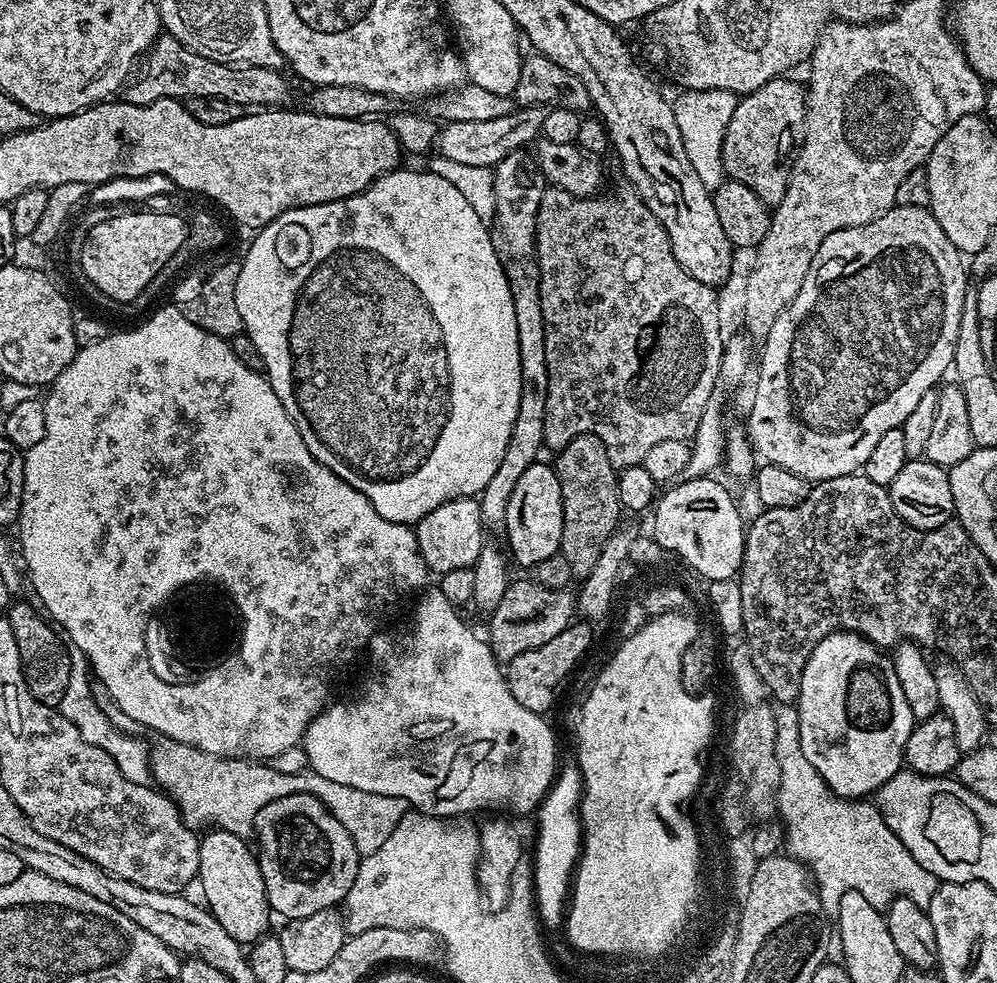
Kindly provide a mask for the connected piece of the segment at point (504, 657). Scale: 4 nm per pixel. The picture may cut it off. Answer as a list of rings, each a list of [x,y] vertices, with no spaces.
[[[531,578],[513,579],[506,594],[502,594],[502,602],[498,602],[497,608],[487,617],[486,639],[491,644],[496,659],[507,662],[562,634],[562,630],[573,623],[575,612],[576,598],[571,591],[542,587]]]

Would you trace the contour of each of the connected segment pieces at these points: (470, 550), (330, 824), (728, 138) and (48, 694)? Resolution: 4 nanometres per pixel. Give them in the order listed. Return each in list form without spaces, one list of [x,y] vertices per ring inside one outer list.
[[[471,496],[442,502],[438,510],[430,510],[414,525],[418,550],[429,573],[443,574],[452,570],[472,568],[486,543],[486,529],[479,499]]]
[[[290,794],[262,806],[256,815],[254,840],[260,843],[258,859],[268,895],[268,907],[275,915],[277,912],[284,916],[285,921],[306,918],[310,914],[318,914],[318,910],[336,908],[348,895],[350,886],[354,886],[362,859],[360,852],[350,834],[346,834],[346,826],[342,826],[342,822],[330,814],[321,800],[310,794]]]
[[[790,78],[766,82],[748,95],[741,95],[736,102],[734,114],[726,126],[722,142],[722,158],[725,173],[731,179],[742,182],[763,204],[775,206],[786,194],[792,163],[804,141],[806,122],[806,88]]]
[[[16,604],[12,609],[7,609],[6,615],[18,642],[18,654],[22,658],[22,670],[30,694],[38,702],[59,709],[60,703],[67,698],[68,691],[72,688],[73,653],[66,647],[61,633],[39,611],[37,612],[28,604]]]

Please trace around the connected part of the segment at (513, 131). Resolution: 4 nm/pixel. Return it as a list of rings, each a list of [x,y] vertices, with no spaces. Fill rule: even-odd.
[[[523,105],[505,117],[493,118],[491,121],[446,122],[438,132],[436,146],[439,155],[464,166],[494,168],[512,151],[531,145],[539,137],[548,113],[549,109],[545,105]]]

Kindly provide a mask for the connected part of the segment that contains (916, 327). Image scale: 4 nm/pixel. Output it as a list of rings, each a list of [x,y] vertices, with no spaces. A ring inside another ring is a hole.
[[[893,206],[890,211],[883,212],[877,220],[868,224],[834,230],[834,234],[830,234],[822,242],[822,246],[818,246],[818,254],[814,254],[814,262],[810,262],[802,290],[798,290],[786,310],[778,314],[774,326],[770,326],[770,334],[762,341],[764,350],[758,354],[760,373],[756,376],[756,389],[752,392],[752,405],[748,408],[748,424],[746,423],[748,440],[757,457],[774,466],[782,466],[782,470],[790,470],[790,474],[798,474],[809,482],[859,473],[882,434],[886,434],[886,430],[903,426],[906,418],[910,418],[914,406],[918,406],[922,394],[933,391],[945,379],[943,376],[949,375],[954,358],[954,342],[958,342],[958,321],[962,319],[964,296],[970,291],[968,280],[970,281],[970,276],[966,271],[965,257],[956,249],[954,242],[946,238],[946,230],[938,226],[928,208]]]

